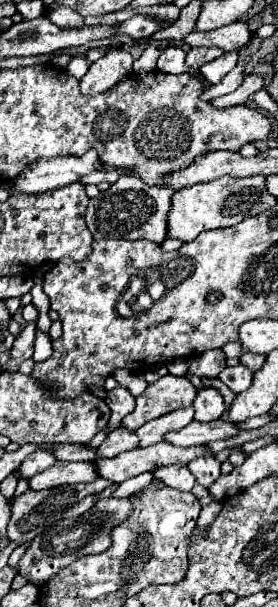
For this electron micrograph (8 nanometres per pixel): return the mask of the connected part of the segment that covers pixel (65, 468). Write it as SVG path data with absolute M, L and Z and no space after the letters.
M56 462L50 470L28 478L30 490L46 490L64 484L78 484L78 482L92 482L96 480L96 468L92 462Z

